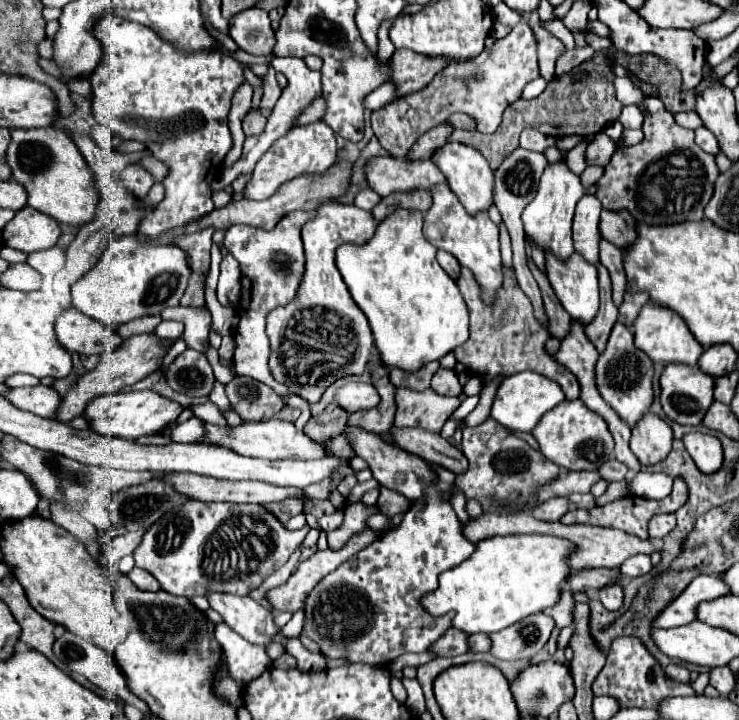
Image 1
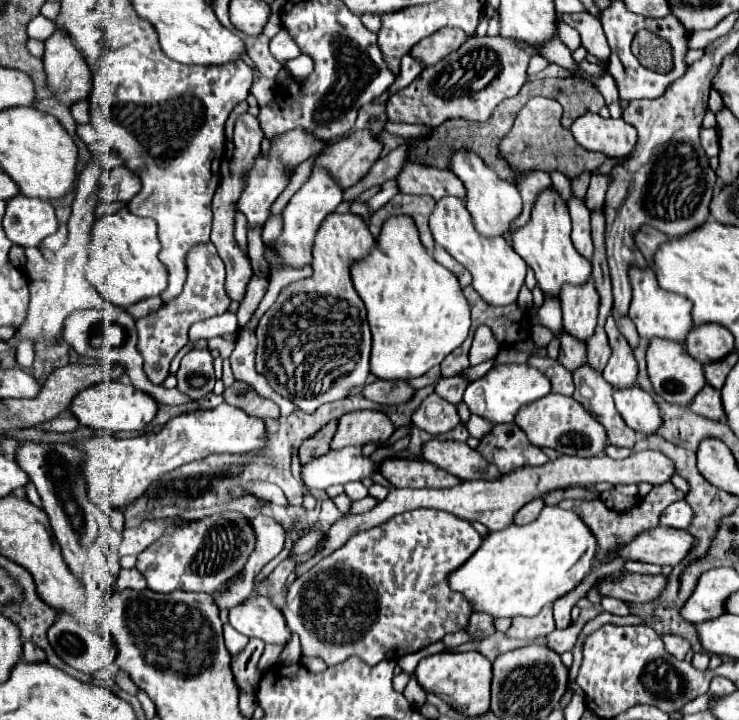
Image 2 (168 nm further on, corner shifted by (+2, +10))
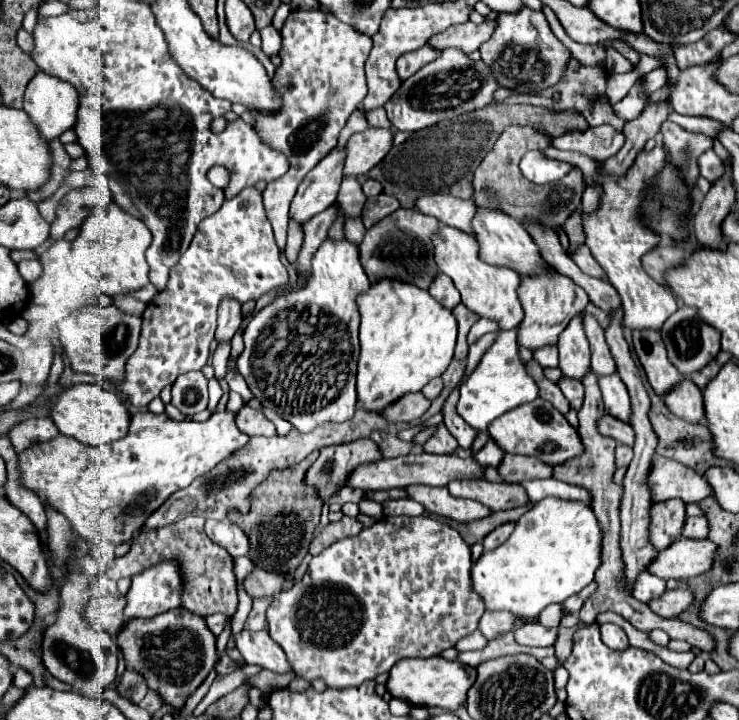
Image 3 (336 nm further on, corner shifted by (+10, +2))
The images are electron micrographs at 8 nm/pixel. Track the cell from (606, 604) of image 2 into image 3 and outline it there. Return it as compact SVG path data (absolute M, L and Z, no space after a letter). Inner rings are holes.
M602 624L600 626L600 632L602 632L602 642L614 650L624 650L628 648L628 638L626 638L626 632L616 626L616 624Z

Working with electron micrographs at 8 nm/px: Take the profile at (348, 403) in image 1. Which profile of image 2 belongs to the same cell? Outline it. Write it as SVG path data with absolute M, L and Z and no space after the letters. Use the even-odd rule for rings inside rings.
M376 380L372 384L366 384L362 388L362 394L372 400L372 402L378 402L378 404L392 404L392 406L398 406L398 404L404 404L408 402L412 396L414 396L414 388L408 384L408 382L386 382L386 380Z

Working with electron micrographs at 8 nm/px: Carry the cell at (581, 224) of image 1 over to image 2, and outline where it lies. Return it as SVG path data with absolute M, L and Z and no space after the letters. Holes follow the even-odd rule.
M576 196L568 202L570 218L572 218L572 242L574 248L586 258L592 260L592 238L590 238L590 210L582 200L576 200Z

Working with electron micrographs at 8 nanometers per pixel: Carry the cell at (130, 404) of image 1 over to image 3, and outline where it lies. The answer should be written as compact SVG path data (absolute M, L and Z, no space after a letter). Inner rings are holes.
M76 384L76 386L66 388L58 396L50 416L56 428L60 430L60 434L76 438L90 446L122 440L130 428L130 412L126 410L124 402L114 392L102 390L98 384Z

